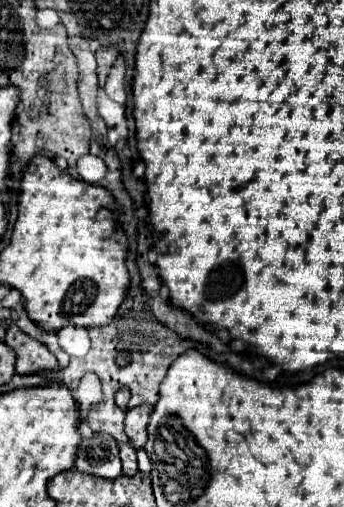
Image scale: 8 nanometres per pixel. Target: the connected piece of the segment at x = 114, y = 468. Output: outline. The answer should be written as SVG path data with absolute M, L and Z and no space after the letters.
M93 435L83 439L75 467L83 473L91 473L105 479L121 475L119 447L111 435Z

